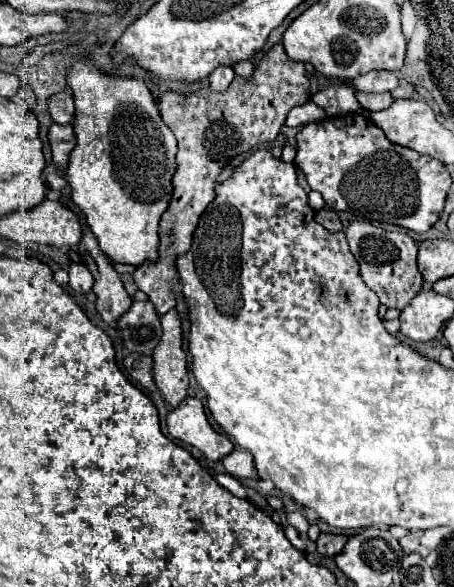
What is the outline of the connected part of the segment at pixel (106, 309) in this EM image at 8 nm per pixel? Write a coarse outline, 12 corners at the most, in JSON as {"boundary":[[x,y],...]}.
{"boundary":[[83,223],[77,251],[95,279],[95,307],[115,327],[131,297]]}

